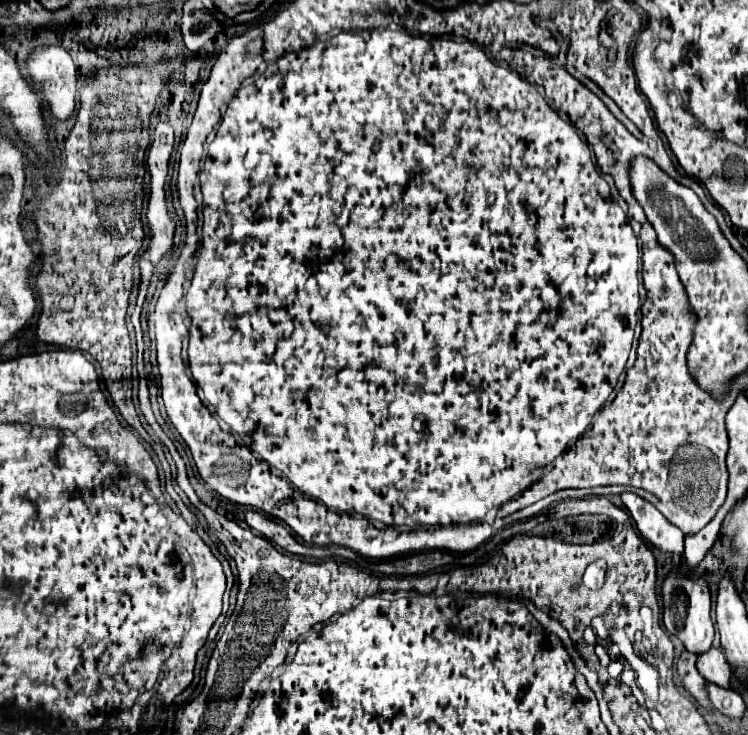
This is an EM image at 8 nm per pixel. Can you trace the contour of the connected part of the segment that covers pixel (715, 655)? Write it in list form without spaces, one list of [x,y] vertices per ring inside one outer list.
[[[712,647],[710,651],[698,655],[698,663],[696,665],[698,665],[700,675],[706,681],[710,681],[714,685],[722,685],[724,689],[730,687],[732,671],[730,671],[730,665],[728,665],[728,661],[726,661],[726,657],[724,657],[724,653],[720,649]]]

